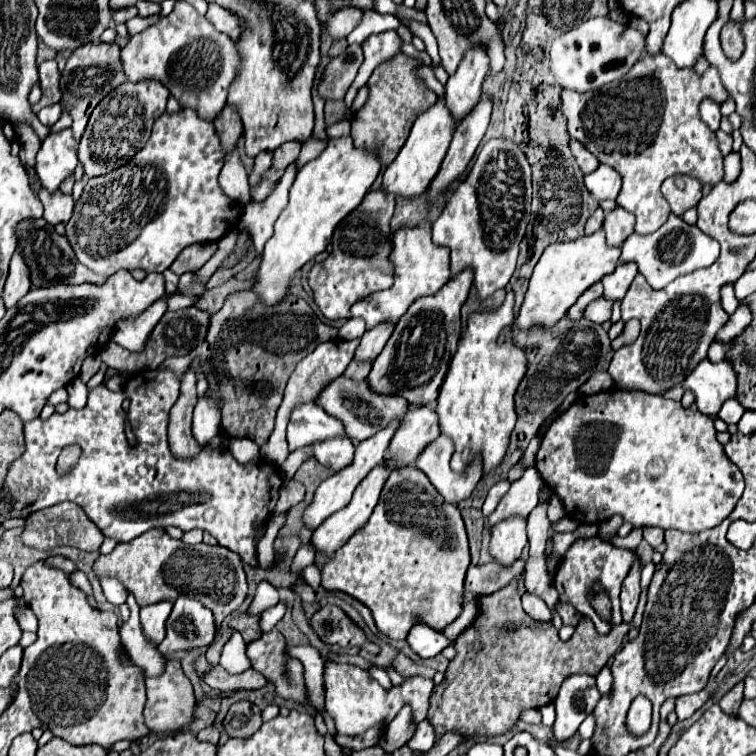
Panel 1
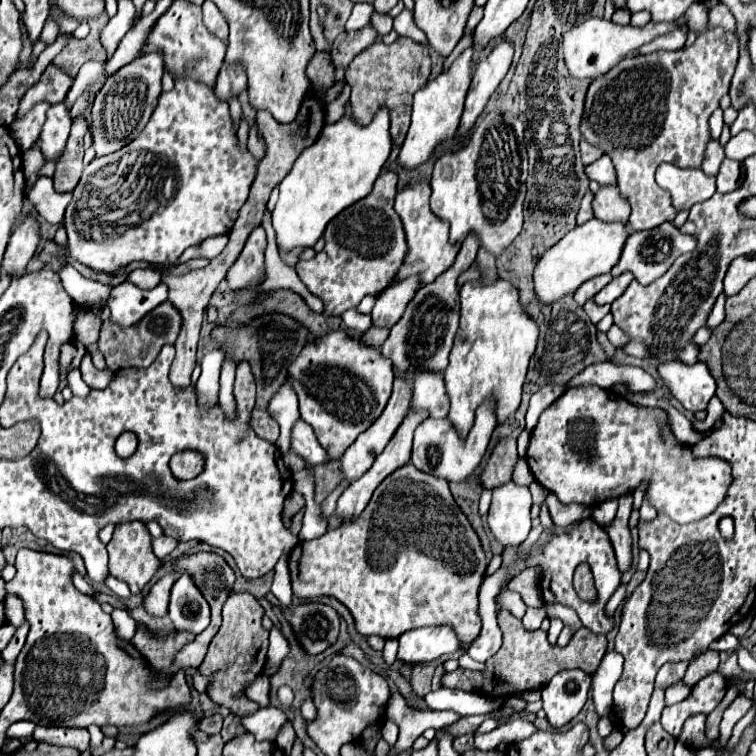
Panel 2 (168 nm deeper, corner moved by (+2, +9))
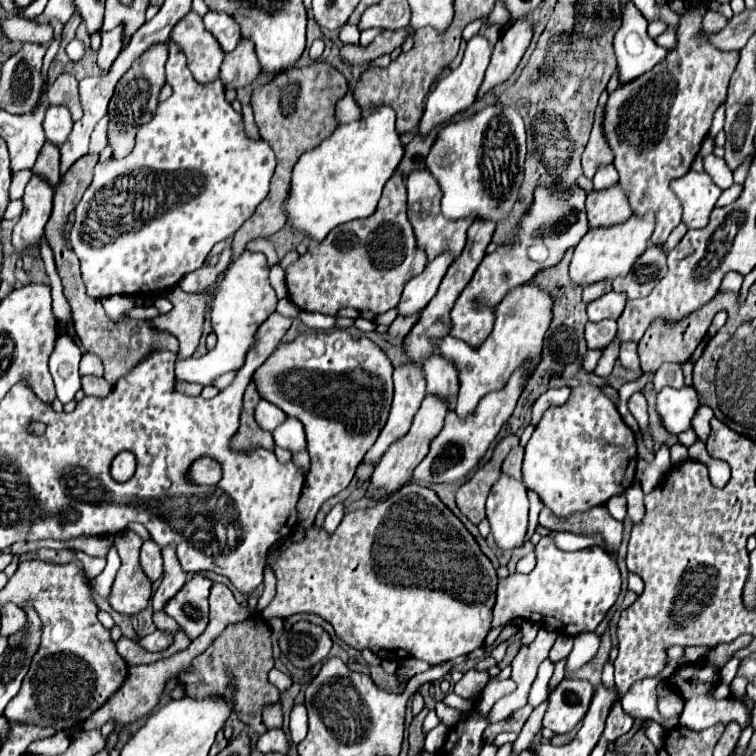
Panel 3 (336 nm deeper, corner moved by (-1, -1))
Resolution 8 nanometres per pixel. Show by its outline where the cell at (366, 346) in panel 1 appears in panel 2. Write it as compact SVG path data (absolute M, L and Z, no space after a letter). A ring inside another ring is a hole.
M408 276L406 280L400 280L392 286L388 286L376 300L376 306L372 310L372 322L374 326L386 326L392 328L396 320L404 314L404 308L412 300L412 296L420 288L418 276Z

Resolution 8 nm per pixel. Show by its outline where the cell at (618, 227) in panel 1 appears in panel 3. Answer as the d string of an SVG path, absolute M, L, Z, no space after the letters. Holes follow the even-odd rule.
M613 186L611 190L593 190L587 196L587 216L589 226L597 228L599 224L623 224L631 218L631 208L627 202L627 196L623 194L621 186Z

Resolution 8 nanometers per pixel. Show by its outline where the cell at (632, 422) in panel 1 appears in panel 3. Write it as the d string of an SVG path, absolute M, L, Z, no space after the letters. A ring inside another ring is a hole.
M597 386L573 388L563 406L549 408L537 424L529 444L525 446L523 478L527 488L535 490L543 504L559 518L569 518L575 512L587 512L593 506L605 504L611 496L623 494L635 480L637 472L637 438L623 422L615 404Z

